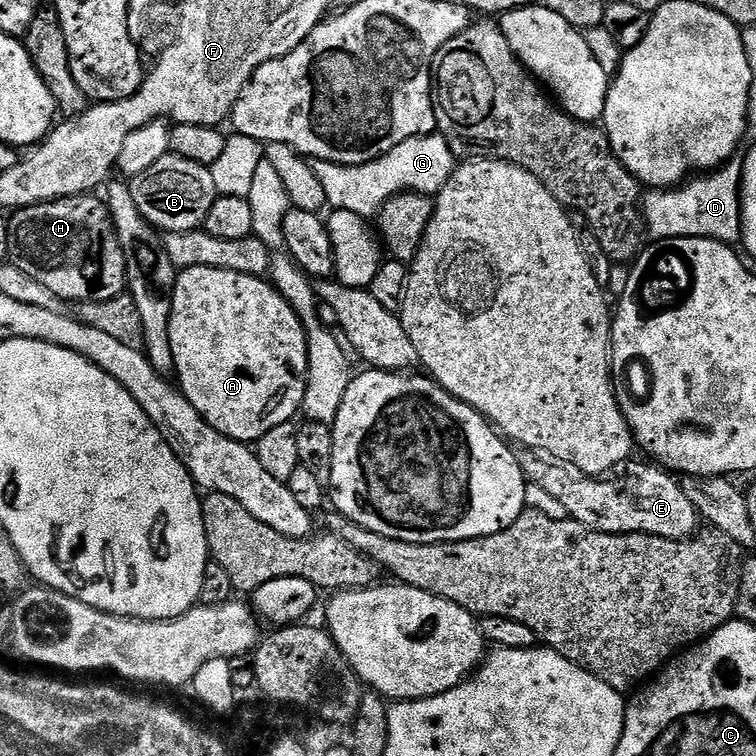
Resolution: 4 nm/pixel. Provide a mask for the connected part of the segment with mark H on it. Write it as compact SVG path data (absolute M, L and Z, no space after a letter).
M89 194L71 200L45 202L33 209L30 214L8 236L8 256L11 263L21 266L32 264L31 271L42 275L42 283L54 294L57 301L77 300L84 305L105 304L107 300L125 295L128 283L128 257L116 237L116 225L108 215L108 206L103 199L95 200Z

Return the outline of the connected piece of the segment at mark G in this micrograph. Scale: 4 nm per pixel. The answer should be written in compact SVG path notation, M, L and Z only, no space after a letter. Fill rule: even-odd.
M433 134L404 142L374 163L346 167L325 160L312 160L310 165L326 189L327 203L333 209L348 210L366 220L375 217L393 196L409 191L425 196L439 195L456 169L456 158L443 136Z

